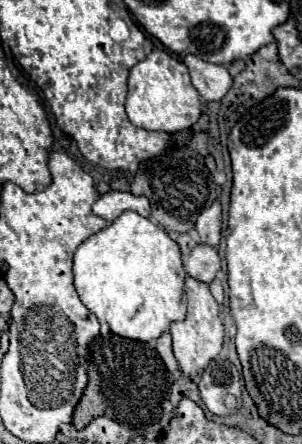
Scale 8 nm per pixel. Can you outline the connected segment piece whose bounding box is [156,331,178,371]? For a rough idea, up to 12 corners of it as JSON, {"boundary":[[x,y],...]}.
{"boundary":[[168,331],[158,337],[156,351],[168,371],[176,371]]}

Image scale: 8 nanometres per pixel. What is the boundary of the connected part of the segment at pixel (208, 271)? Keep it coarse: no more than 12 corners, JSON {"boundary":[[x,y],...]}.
{"boundary":[[192,249],[186,263],[190,277],[210,285],[220,271],[218,251]]}

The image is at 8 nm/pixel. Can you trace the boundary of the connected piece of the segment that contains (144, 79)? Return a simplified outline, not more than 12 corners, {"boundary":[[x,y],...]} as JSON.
{"boundary":[[154,49],[132,67],[134,127],[186,131],[202,99],[180,57]]}

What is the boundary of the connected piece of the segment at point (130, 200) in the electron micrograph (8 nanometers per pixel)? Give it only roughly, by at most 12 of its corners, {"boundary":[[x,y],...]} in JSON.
{"boundary":[[108,191],[92,205],[112,223],[124,211],[150,217],[150,201],[124,191]]}

